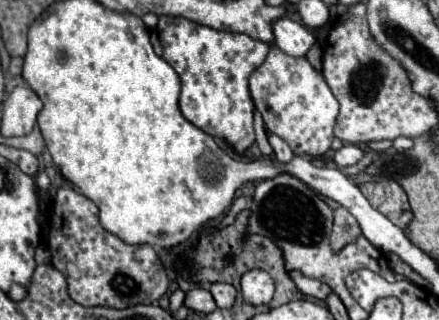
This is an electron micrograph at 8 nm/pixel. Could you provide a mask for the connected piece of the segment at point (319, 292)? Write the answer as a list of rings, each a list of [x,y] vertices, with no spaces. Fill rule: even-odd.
[[[289,271],[289,277],[295,281],[295,285],[299,287],[301,293],[317,297],[317,299],[325,299],[331,293],[331,287],[321,283],[319,279],[309,279],[305,275],[301,275],[301,271]]]

